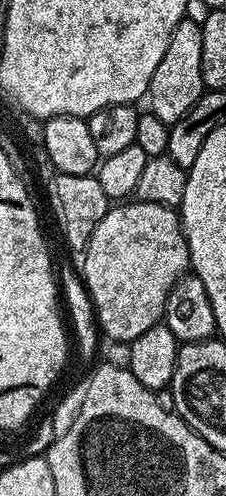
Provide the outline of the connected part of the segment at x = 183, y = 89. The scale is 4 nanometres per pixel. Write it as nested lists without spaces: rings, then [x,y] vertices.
[[[186,19],[179,23],[179,27],[175,27],[171,35],[171,43],[167,43],[167,55],[163,55],[159,67],[155,67],[155,75],[151,79],[147,94],[148,108],[159,119],[163,119],[165,125],[170,126],[179,119],[183,119],[183,115],[187,115],[187,111],[191,111],[191,107],[195,107],[202,93],[206,92],[202,67],[201,26],[196,20],[193,22],[192,19]]]

